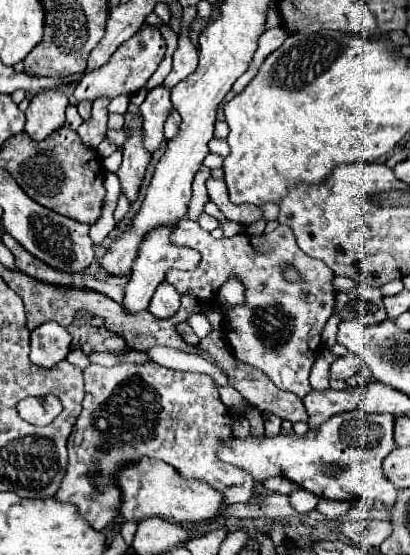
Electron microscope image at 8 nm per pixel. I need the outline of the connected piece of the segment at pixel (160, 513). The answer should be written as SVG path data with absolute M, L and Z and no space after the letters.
M143 458L137 464L129 464L119 472L117 478L121 492L123 492L123 504L121 514L125 520L141 522L147 518L163 518L173 524L187 524L187 522L203 522L221 516L225 508L225 498L217 494L207 482L197 482L189 478L181 478L177 470L161 460Z

